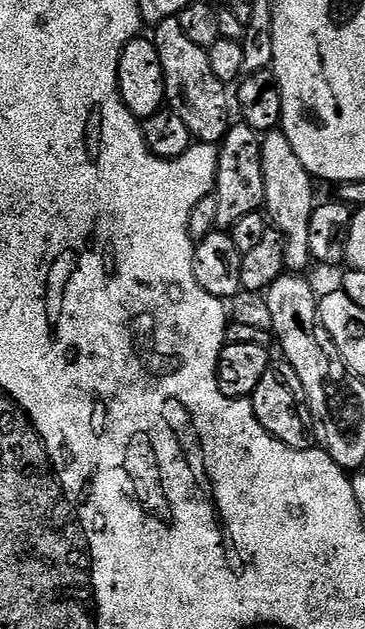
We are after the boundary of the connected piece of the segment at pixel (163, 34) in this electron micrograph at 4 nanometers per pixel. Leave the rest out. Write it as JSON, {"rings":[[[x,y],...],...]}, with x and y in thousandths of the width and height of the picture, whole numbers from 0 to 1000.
{"rings":[[[479,25],[427,38],[416,51],[419,72],[425,79],[436,79],[436,99],[447,99],[460,176],[501,188],[501,196],[512,207],[523,207],[532,224],[603,231],[633,202],[633,153],[630,148],[627,153],[616,148],[625,146],[622,135],[600,130],[600,124],[589,124],[586,114],[578,113],[570,81],[534,73],[534,67],[512,62]]]}

